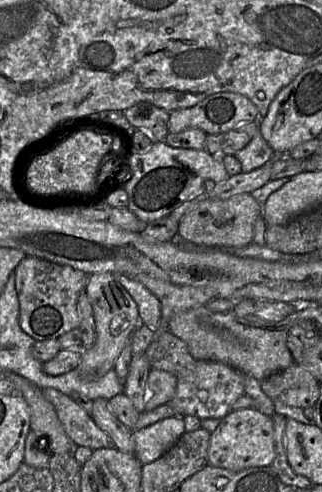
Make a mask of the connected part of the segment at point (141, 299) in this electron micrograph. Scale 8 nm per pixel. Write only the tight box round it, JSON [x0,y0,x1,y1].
[117,275,161,332]

